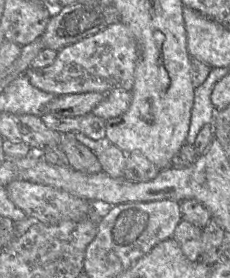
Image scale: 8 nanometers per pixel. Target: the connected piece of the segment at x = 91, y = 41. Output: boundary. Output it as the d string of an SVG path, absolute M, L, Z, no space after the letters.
M119 22L62 48L51 65L41 69L30 68L25 75L32 86L55 96L108 93L114 89L131 91L138 56L139 49L134 35L125 24Z

